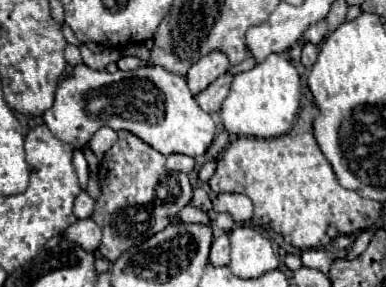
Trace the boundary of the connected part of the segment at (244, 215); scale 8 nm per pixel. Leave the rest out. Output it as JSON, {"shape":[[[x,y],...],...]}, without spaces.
{"shape":[[[220,193],[212,199],[214,209],[226,211],[232,215],[234,221],[246,223],[252,219],[252,201],[246,195],[234,195],[234,193]]]}

